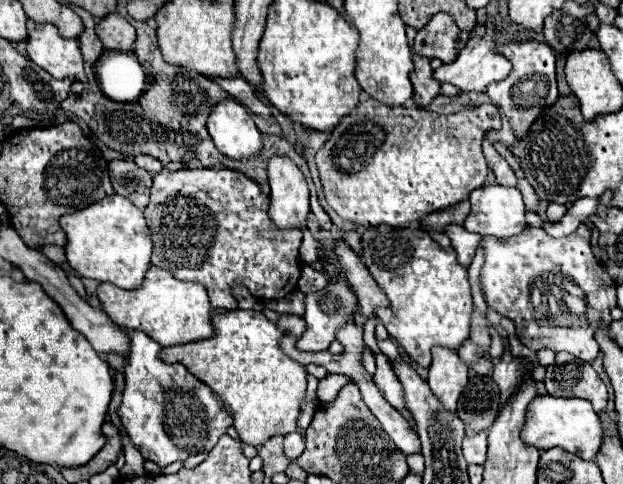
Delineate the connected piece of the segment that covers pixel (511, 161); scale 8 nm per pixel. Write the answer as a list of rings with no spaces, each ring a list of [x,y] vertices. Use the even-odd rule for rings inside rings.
[[[496,143],[494,144],[495,149],[497,152],[502,156],[508,164],[511,166],[512,171],[514,171],[514,175],[518,178],[522,178],[524,176],[524,172],[520,168],[520,165],[516,158],[512,155],[512,153],[507,149],[504,143]]]

